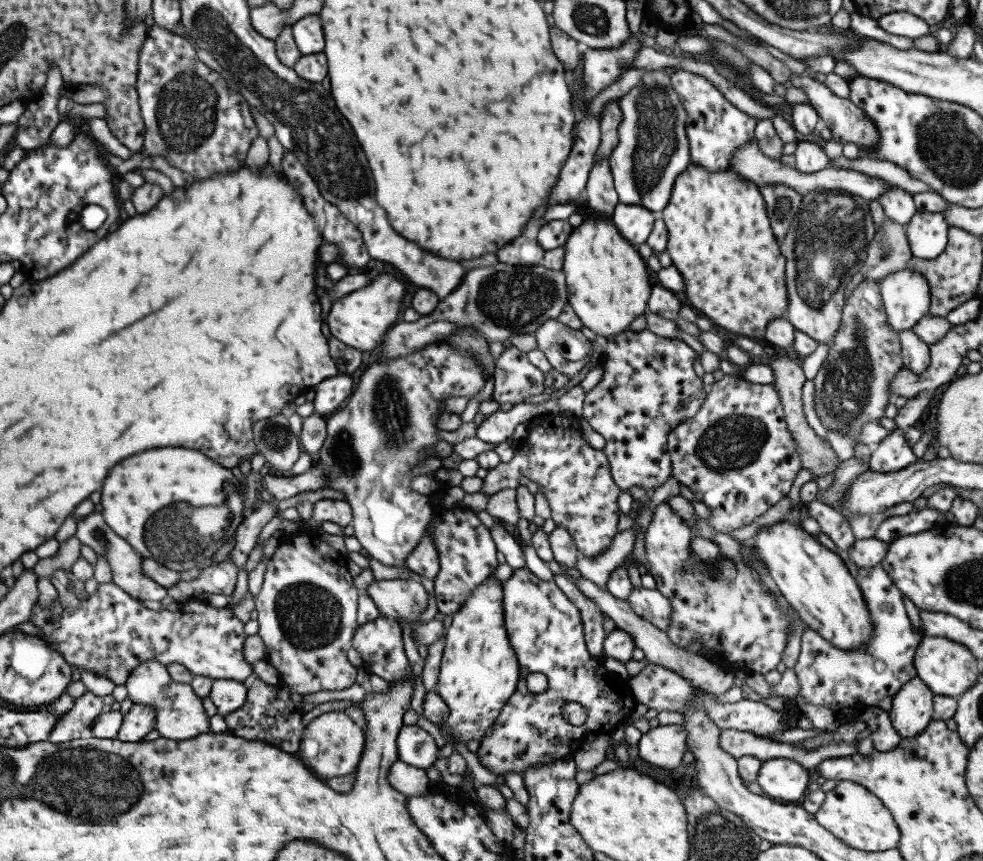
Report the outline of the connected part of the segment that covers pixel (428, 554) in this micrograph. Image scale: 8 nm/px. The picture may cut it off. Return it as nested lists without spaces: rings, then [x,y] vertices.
[[[423,535],[418,546],[407,556],[406,567],[420,576],[434,580],[440,570],[439,552],[432,535]]]

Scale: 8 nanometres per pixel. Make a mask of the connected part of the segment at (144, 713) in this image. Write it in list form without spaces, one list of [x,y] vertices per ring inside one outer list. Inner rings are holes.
[[[135,704],[127,714],[124,714],[122,720],[117,740],[138,743],[144,741],[144,737],[155,730],[156,712],[154,712],[154,707]]]

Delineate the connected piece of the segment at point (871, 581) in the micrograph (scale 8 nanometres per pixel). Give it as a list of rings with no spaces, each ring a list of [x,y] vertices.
[[[881,563],[871,566],[869,574],[858,581],[873,620],[874,634],[871,640],[856,650],[842,650],[806,625],[801,636],[800,655],[793,668],[800,681],[798,697],[803,698],[804,702],[832,710],[842,725],[854,723],[855,719],[861,720],[864,707],[876,706],[886,697],[893,698],[906,682],[917,676],[913,660],[924,636],[921,629],[916,630],[912,627],[904,609],[902,591],[893,583]]]

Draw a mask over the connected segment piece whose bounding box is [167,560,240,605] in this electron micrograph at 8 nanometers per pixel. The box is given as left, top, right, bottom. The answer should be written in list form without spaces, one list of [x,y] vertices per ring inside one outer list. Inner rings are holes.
[[[230,560],[216,565],[212,564],[210,567],[202,569],[196,579],[177,582],[168,589],[167,596],[174,598],[178,605],[193,595],[200,596],[203,592],[224,594],[224,596],[230,597],[235,591],[239,570],[240,567]]]

